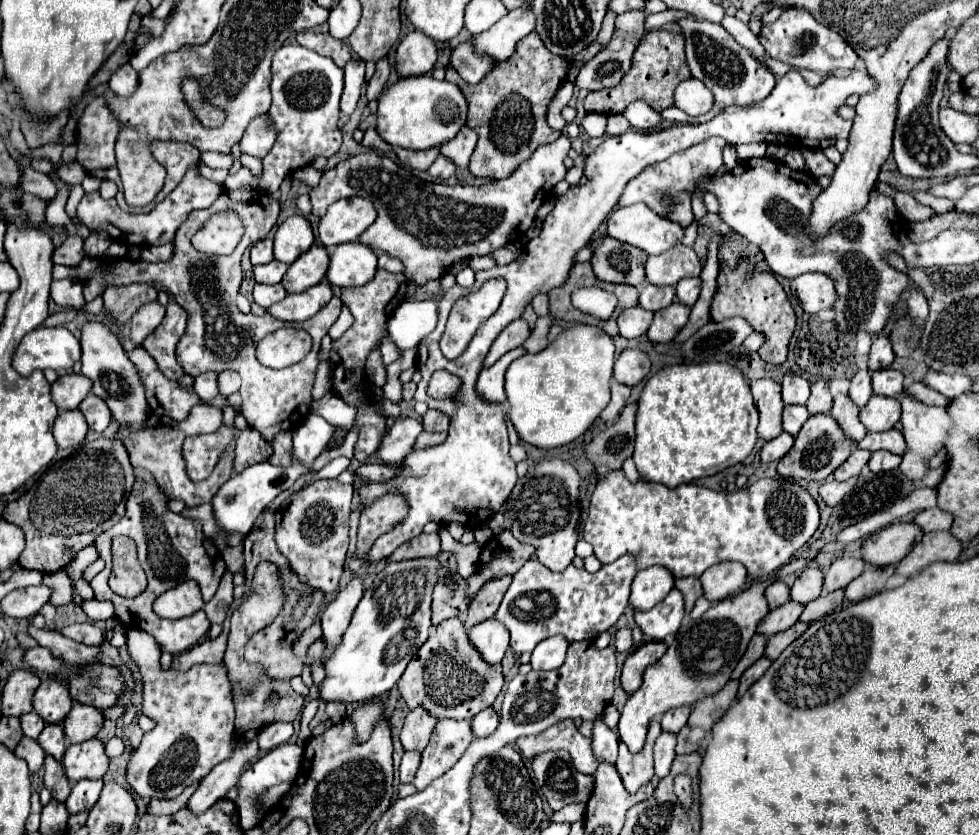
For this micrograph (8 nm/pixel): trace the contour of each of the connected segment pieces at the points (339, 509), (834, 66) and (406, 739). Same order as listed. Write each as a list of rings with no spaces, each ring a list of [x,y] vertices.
[[[316,480],[286,500],[286,506],[276,514],[276,546],[288,558],[290,568],[296,572],[300,582],[324,592],[338,590],[348,550],[348,516],[352,512],[352,496],[352,484]]]
[[[788,8],[782,12],[782,16],[772,22],[770,26],[764,26],[760,30],[760,44],[766,50],[766,56],[772,60],[780,60],[792,68],[806,68],[814,72],[852,72],[852,68],[864,68],[864,60],[856,56],[852,46],[834,30],[822,26],[816,22],[808,10],[804,8]]]
[[[416,708],[406,716],[404,728],[400,732],[400,742],[404,746],[404,750],[414,750],[414,752],[422,752],[422,748],[426,748],[432,728],[436,726],[436,718],[432,718],[424,708]]]

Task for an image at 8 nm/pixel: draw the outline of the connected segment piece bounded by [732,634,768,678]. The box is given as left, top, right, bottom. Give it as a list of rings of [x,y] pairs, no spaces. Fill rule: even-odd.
[[[754,634],[754,636],[752,636],[752,640],[750,640],[750,644],[748,644],[748,650],[744,652],[744,656],[740,658],[740,662],[736,664],[736,668],[734,668],[734,672],[732,672],[732,678],[740,678],[742,672],[744,672],[748,666],[752,666],[752,664],[764,654],[766,642],[768,642],[766,636],[760,636],[760,634]]]

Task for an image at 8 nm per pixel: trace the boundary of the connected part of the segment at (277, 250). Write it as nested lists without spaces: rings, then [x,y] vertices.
[[[304,216],[286,218],[274,236],[274,258],[292,264],[300,254],[304,254],[314,244],[314,232]]]

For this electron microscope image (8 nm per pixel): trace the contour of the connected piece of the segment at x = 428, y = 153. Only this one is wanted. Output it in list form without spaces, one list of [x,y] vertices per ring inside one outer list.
[[[394,148],[394,152],[396,152],[396,156],[400,158],[402,164],[408,164],[408,166],[412,166],[412,168],[416,168],[416,170],[426,170],[426,168],[430,168],[430,164],[432,164],[432,162],[436,160],[436,156],[440,154],[438,148],[428,148],[428,150],[424,150],[424,152],[412,152],[412,150],[408,150],[408,148]]]

